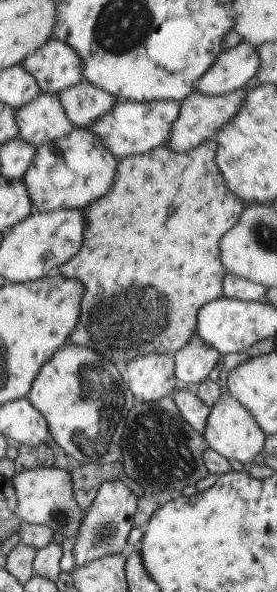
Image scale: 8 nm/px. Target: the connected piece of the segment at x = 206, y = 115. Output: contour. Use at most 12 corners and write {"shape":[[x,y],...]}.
{"shape":[[247,89],[180,100],[166,147],[189,151],[229,122]]}

